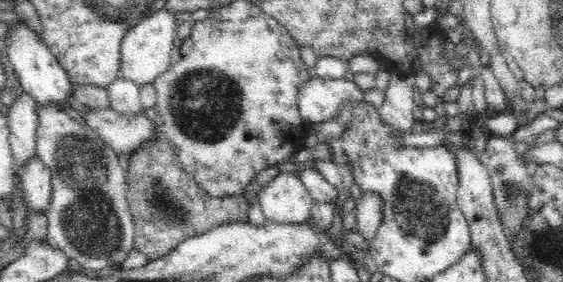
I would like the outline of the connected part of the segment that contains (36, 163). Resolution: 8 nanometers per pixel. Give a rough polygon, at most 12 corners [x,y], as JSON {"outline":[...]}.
{"outline":[[35,156],[20,179],[26,205],[46,212],[51,169]]}

